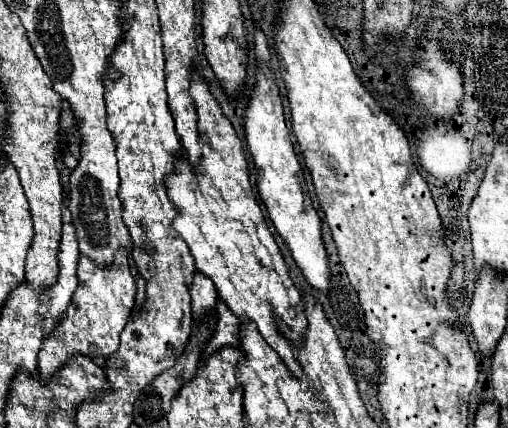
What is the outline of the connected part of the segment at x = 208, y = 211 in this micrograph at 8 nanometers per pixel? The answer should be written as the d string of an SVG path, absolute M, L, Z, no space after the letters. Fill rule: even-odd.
M198 72L192 76L190 94L196 102L198 132L204 144L202 166L200 174L194 174L186 158L180 158L176 162L176 174L166 178L168 196L180 210L180 218L176 218L172 226L188 244L196 270L214 282L218 296L228 310L240 322L254 322L262 338L288 366L290 374L294 378L304 378L302 366L296 360L298 344L288 340L278 328L278 322L282 322L300 334L306 332L308 320L304 310L296 310L302 296L290 278L288 266L252 190L244 146ZM292 310L296 310L294 316L290 314Z

